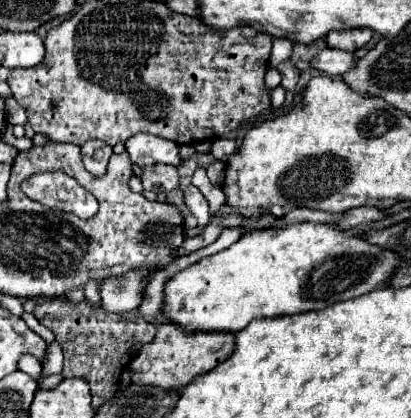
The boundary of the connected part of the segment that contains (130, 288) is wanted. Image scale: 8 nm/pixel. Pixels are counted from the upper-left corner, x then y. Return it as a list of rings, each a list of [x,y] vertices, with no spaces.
[[[132,271],[120,279],[108,279],[100,287],[102,309],[116,315],[128,315],[138,309],[142,295],[140,285],[144,283],[146,271]]]

